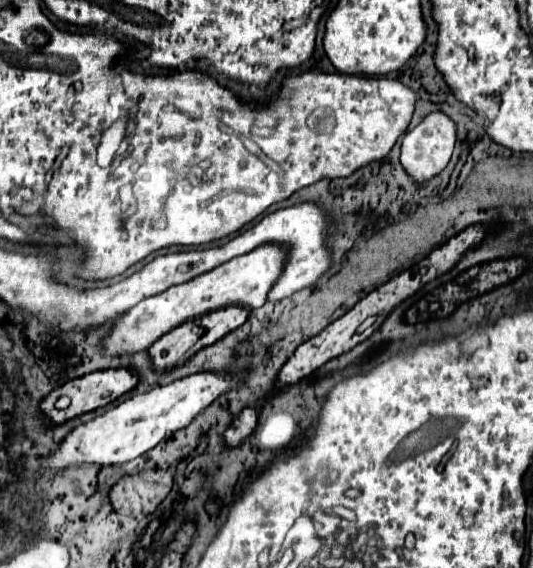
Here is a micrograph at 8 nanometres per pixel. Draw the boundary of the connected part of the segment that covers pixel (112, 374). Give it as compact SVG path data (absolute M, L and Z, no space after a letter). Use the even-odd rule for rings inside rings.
M109 368L109 370L97 370L97 372L91 372L87 376L81 376L81 378L75 378L75 380L69 380L67 384L63 384L61 388L53 390L41 404L41 410L47 414L47 418L51 420L51 424L59 424L59 422L65 422L65 420L71 420L71 418L77 418L81 414L87 414L87 412L93 412L97 408L103 408L107 404L111 404L113 400L117 400L119 396L131 392L133 388L137 388L139 384L139 372L137 370L131 370L131 368ZM61 396L67 396L71 400L71 404L67 408L57 408L57 400Z

